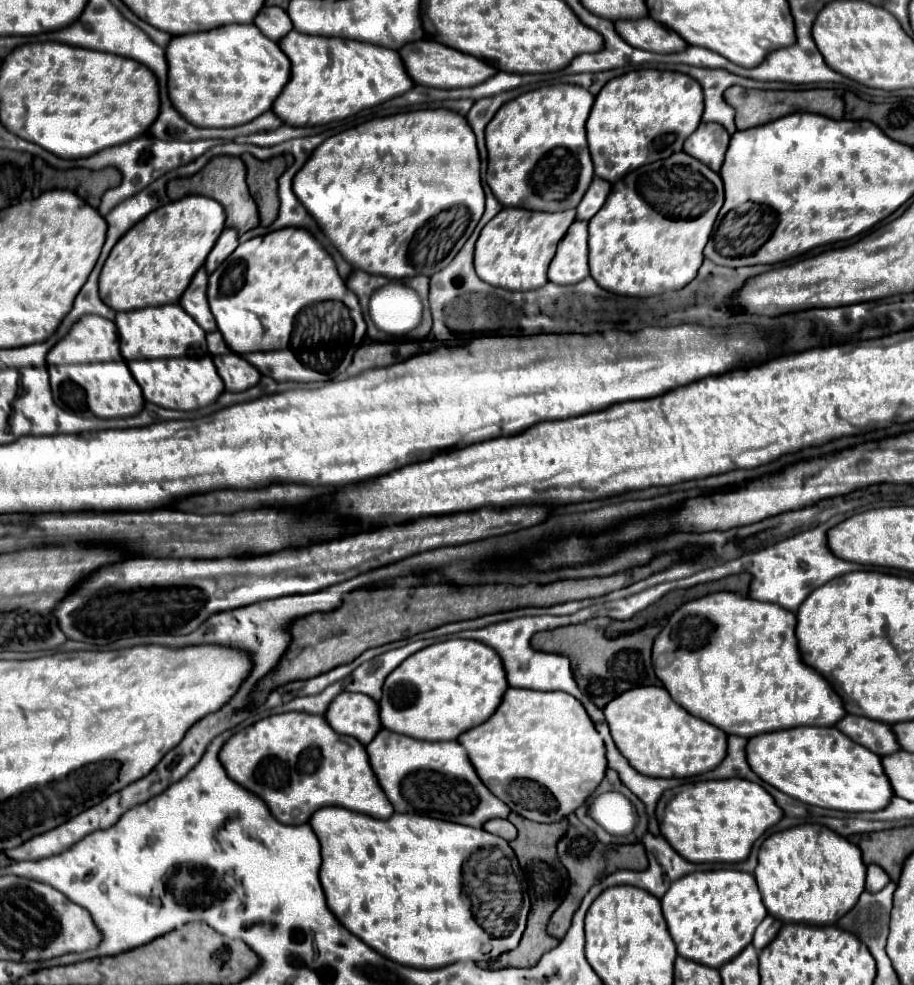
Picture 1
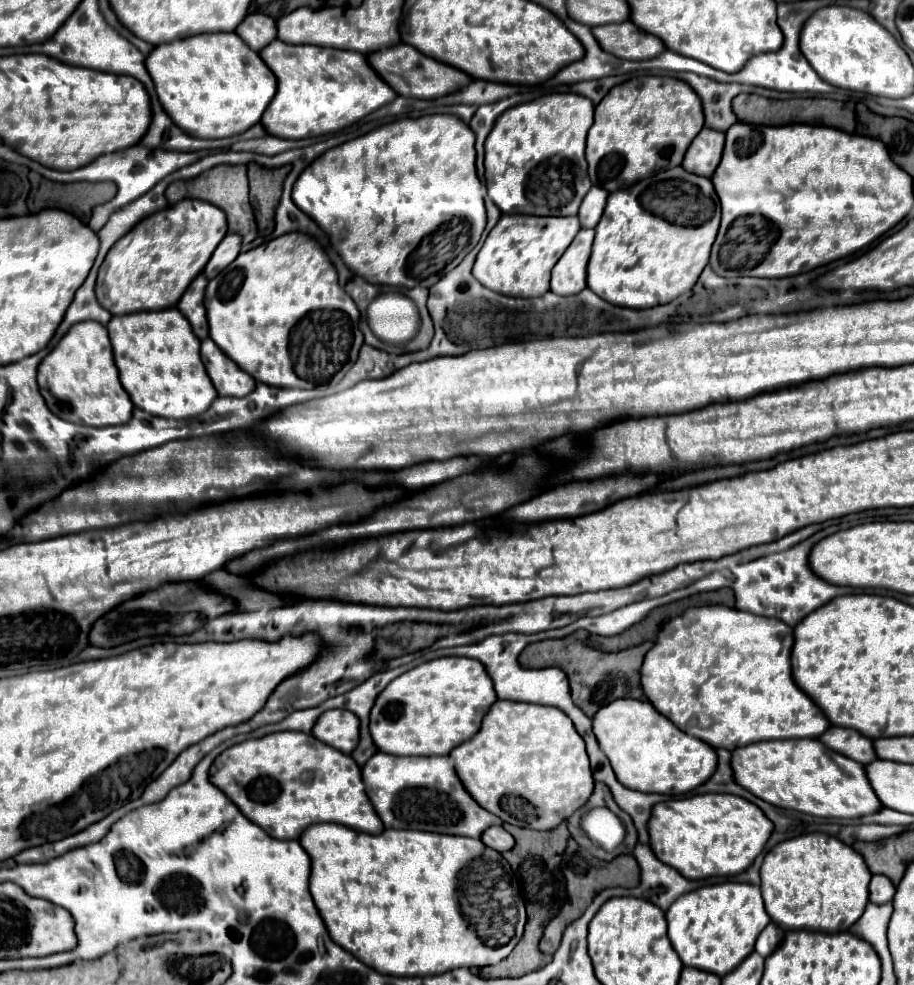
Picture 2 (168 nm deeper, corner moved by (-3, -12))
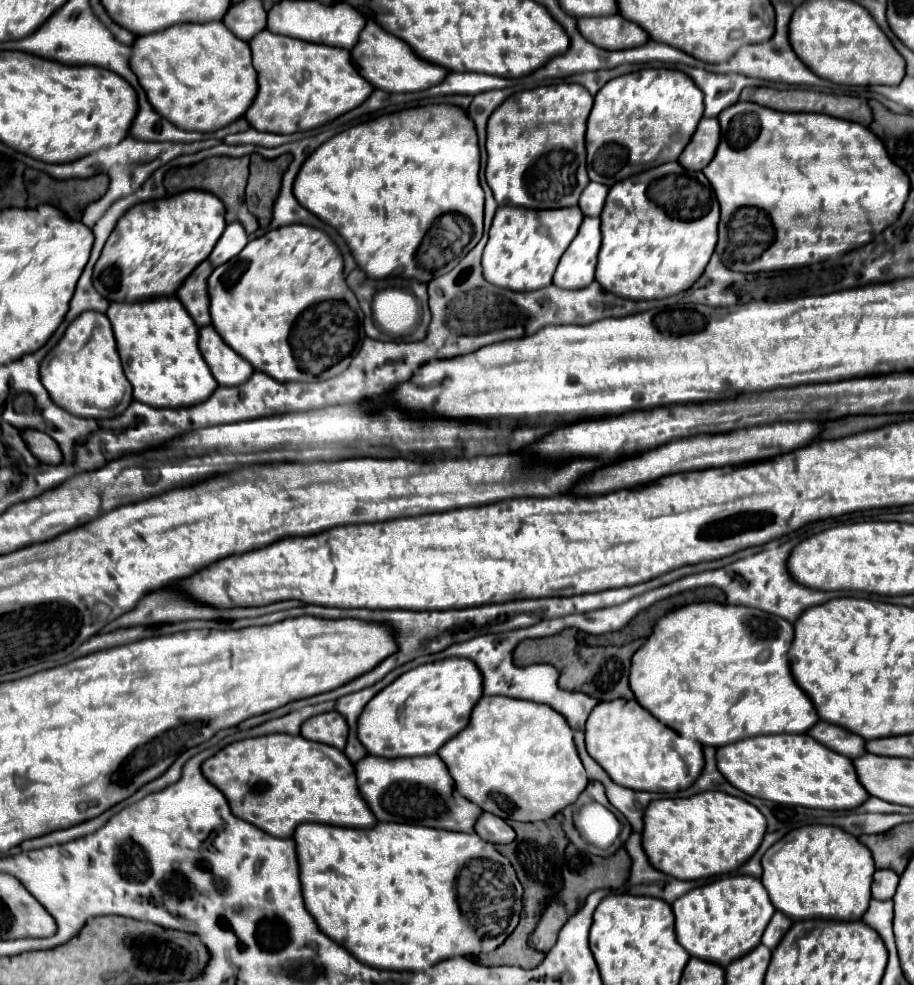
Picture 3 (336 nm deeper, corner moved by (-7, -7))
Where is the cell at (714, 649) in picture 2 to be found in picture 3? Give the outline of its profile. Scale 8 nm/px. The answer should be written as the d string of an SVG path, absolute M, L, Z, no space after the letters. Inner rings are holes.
M718 602L686 604L664 614L650 638L634 652L628 676L630 688L636 702L648 708L662 724L702 746L718 748L758 734L806 733L820 718L810 698L792 678L786 658L792 638L794 626L790 622L756 608Z

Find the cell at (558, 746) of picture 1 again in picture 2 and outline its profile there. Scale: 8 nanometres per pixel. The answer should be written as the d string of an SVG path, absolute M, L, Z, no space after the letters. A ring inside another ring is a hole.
M496 701L486 713L480 731L452 749L456 773L468 793L490 813L498 815L504 823L548 831L566 821L578 811L594 793L594 777L590 759L584 747L584 739L578 735L572 719L556 707L518 703L518 701Z

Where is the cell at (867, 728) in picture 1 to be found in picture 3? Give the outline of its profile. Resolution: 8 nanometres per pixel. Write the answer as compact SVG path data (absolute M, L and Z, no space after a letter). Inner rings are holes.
M816 722L810 730L808 730L808 736L816 738L816 742L828 746L830 750L854 760L858 756L862 756L866 750L864 750L864 740L840 726L834 726L834 724L828 724L828 722Z

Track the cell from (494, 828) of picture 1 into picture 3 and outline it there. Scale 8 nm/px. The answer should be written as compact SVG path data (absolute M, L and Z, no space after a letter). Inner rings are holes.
M482 812L476 826L474 826L474 832L486 840L486 842L492 842L492 844L508 844L516 838L514 830L502 820L502 818L496 818L494 814L488 814L488 812Z

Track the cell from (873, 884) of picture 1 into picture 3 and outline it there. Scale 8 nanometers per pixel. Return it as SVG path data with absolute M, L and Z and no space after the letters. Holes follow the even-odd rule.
M876 870L872 882L872 896L876 900L890 900L896 894L898 874L894 870Z

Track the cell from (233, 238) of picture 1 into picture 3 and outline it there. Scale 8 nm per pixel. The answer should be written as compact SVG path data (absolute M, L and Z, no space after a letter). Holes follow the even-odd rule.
M240 222L226 224L224 234L220 236L220 240L214 246L208 260L212 262L212 266L220 266L220 264L228 262L230 258L234 258L246 244L248 244L248 236L246 236L244 226L240 226Z

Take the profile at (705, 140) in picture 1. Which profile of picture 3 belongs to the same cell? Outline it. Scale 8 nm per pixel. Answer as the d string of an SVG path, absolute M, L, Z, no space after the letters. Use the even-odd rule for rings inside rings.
M702 118L692 140L682 150L678 162L686 170L702 170L712 158L720 142L720 124L716 118Z

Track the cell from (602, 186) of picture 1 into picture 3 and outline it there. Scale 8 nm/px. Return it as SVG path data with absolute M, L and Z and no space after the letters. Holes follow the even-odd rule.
M590 182L586 188L584 188L584 194L580 196L580 210L584 216L600 216L602 212L602 206L606 202L606 196L608 196L608 188L606 186L600 186L598 182Z

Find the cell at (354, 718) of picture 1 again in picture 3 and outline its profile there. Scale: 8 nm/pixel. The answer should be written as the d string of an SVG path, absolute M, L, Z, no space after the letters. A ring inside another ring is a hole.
M326 712L326 714L308 718L302 724L300 736L334 746L338 750L344 750L346 738L348 738L348 724L344 722L344 718L338 712Z

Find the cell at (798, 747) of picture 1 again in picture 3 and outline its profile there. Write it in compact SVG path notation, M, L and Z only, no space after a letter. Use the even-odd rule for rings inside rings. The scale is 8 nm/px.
M772 734L744 738L718 748L716 762L718 770L734 788L778 804L850 810L868 798L868 792L858 782L850 758L828 750L814 738L808 738L808 734Z

